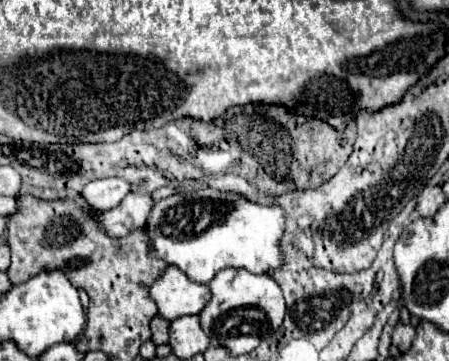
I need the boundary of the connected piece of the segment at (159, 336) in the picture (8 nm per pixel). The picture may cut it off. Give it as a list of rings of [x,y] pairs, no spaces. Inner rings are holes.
[[[157,315],[157,317],[151,321],[151,333],[153,333],[151,341],[153,341],[155,345],[167,343],[167,341],[169,341],[169,321],[165,321],[163,317]]]

